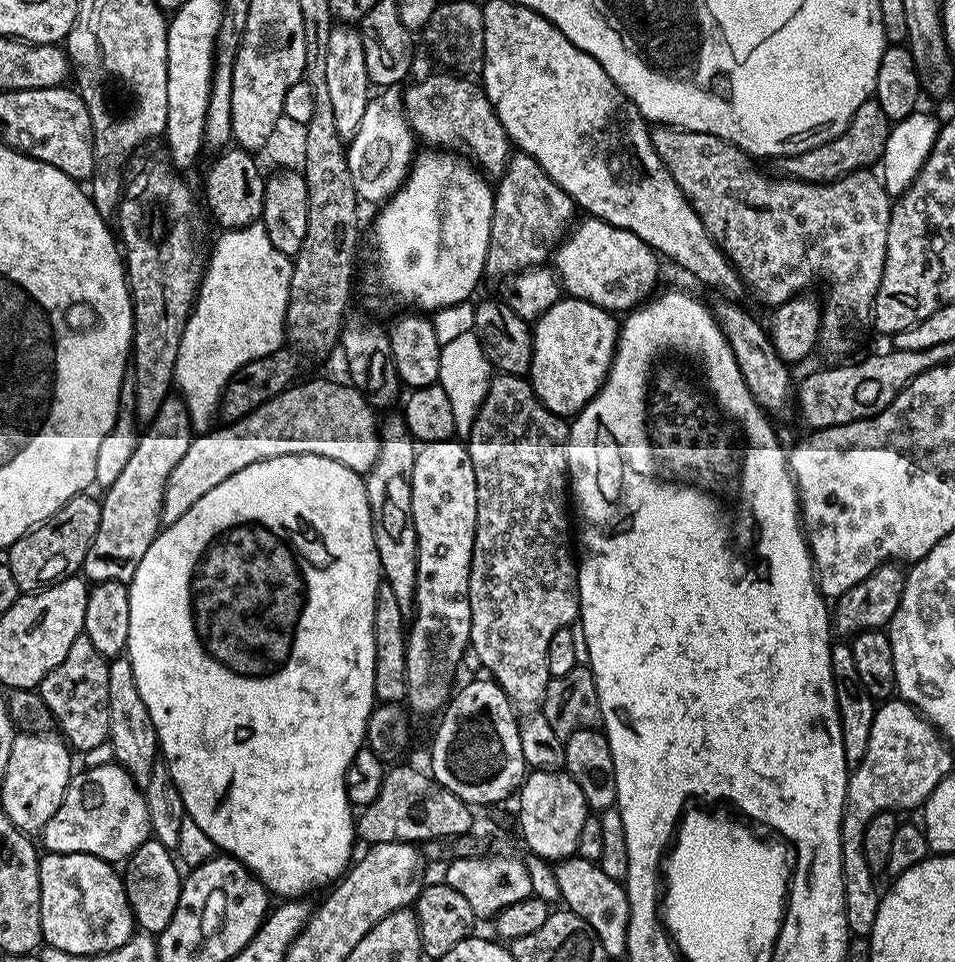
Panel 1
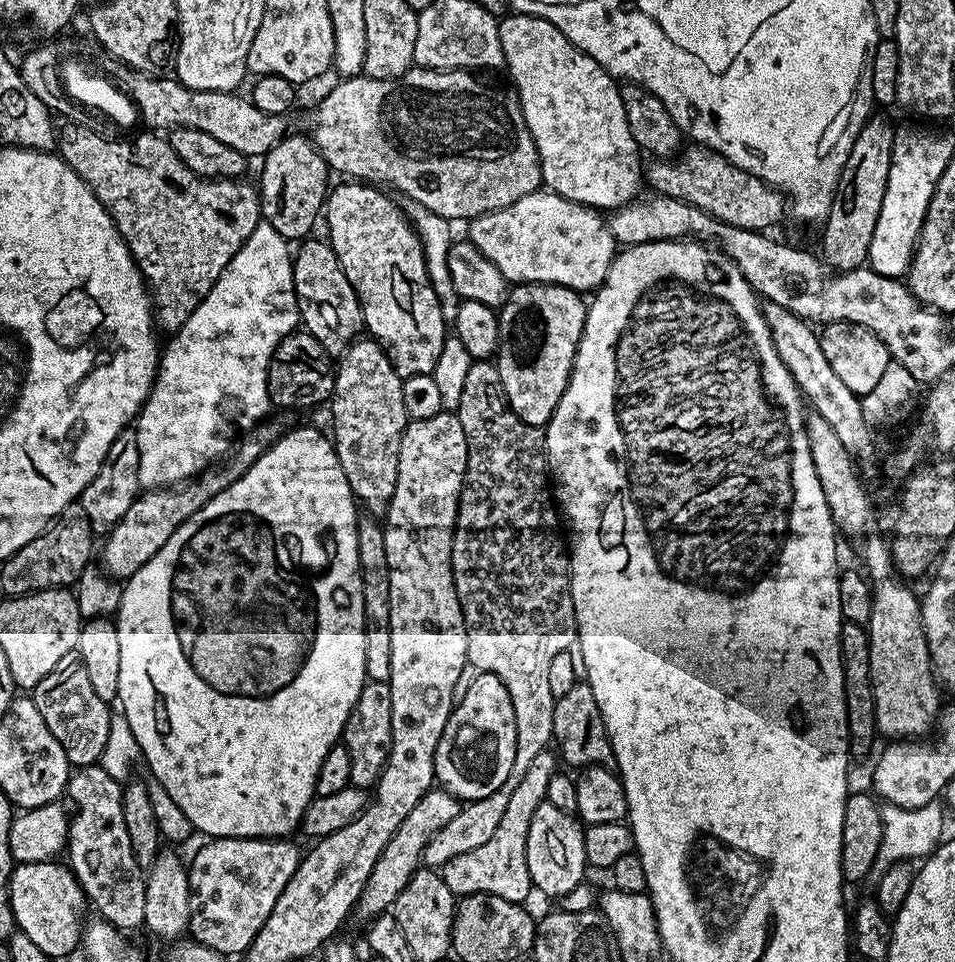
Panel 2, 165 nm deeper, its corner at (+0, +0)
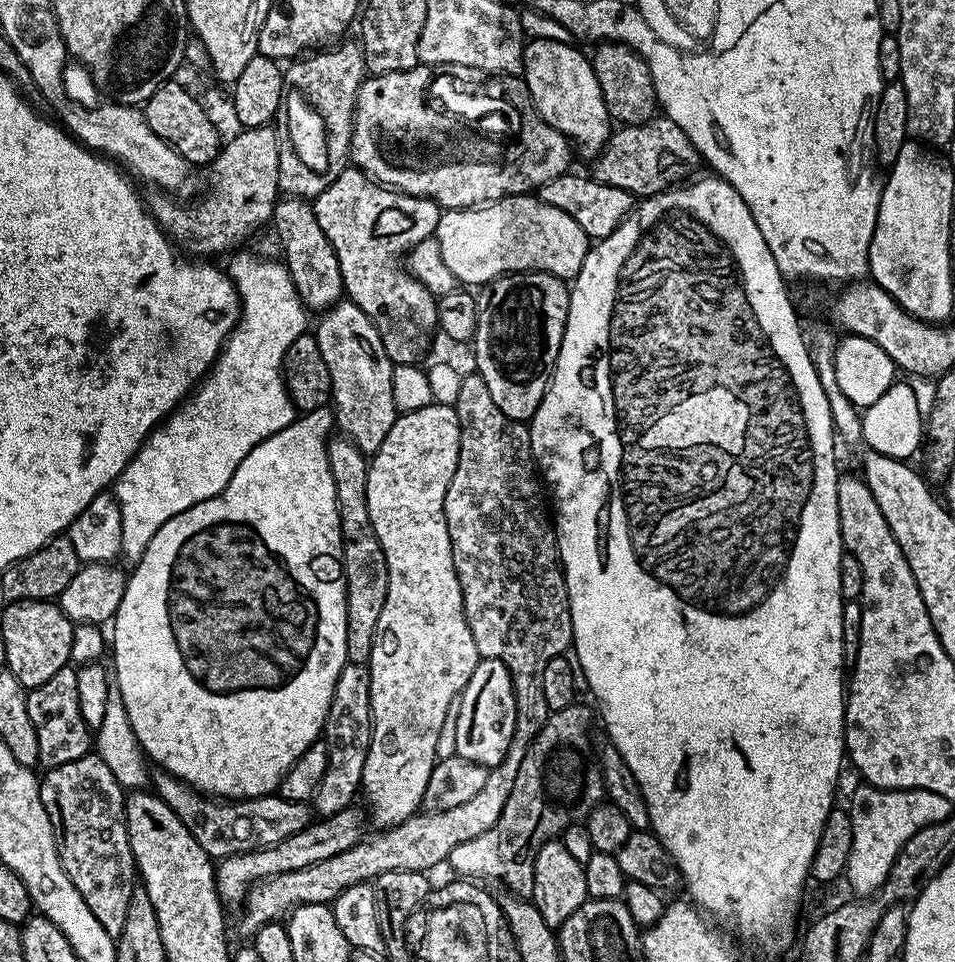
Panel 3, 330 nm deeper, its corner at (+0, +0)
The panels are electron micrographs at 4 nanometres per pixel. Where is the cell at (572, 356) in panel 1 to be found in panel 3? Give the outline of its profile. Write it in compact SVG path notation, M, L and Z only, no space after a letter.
M514 272L500 276L479 289L476 296L478 322L474 337L475 371L486 382L486 390L490 390L490 398L494 398L498 410L502 410L502 414L512 420L531 421L552 381L552 372L556 369L568 321L569 295L569 285L548 272Z

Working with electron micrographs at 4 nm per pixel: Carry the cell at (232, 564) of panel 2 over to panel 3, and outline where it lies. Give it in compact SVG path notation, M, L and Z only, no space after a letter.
M327 404L322 407L316 407L311 414L301 415L293 424L286 426L286 430L278 430L278 434L274 434L270 438L266 438L258 446L254 446L254 450L250 450L250 454L246 454L246 458L242 458L238 470L234 470L234 474L230 478L228 485L224 488L224 491L218 493L214 498L206 498L202 502L190 506L190 510L182 510L182 514L170 518L170 522L166 522L166 526L162 526L158 530L158 534L154 534L154 538L150 538L150 542L146 546L142 558L135 561L133 568L136 569L130 572L128 576L128 585L124 588L122 602L118 606L114 623L111 625L111 628L113 628L112 636L110 632L110 652L113 652L112 660L116 663L114 678L120 687L122 702L126 706L126 714L130 718L130 726L134 726L134 734L138 738L140 749L144 751L145 757L157 769L169 772L172 776L177 776L185 784L190 785L191 788L195 788L197 792L205 793L213 798L243 798L249 800L250 798L258 798L259 796L273 795L279 789L284 773L288 772L293 762L304 753L306 746L310 746L316 740L321 739L324 723L326 722L326 714L330 710L330 702L334 694L334 686L338 682L338 674L342 674L345 664L348 663L348 655L346 654L346 582L344 581L342 546L340 545L340 511L338 510L338 502L336 501L334 478L332 477L332 471L327 466L300 468L300 444L304 448L323 449L330 439L330 433L328 432L332 431L333 433L335 428L335 409L331 405Z

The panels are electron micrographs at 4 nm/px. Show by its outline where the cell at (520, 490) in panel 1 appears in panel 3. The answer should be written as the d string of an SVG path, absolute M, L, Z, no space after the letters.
M478 374L471 375L464 376L462 391L458 393L458 402L454 406L460 423L460 449L454 478L450 478L450 486L446 490L444 513L454 554L454 570L458 574L462 590L466 622L470 626L470 634L474 634L474 646L478 646L481 658L503 662L512 676L516 707L514 738L510 738L506 758L502 758L498 766L490 769L482 790L478 790L478 794L474 794L470 802L462 802L462 806L454 806L454 810L421 810L398 826L377 831L377 836L369 835L361 839L360 843L350 850L334 854L334 858L314 862L293 872L280 872L277 876L270 876L267 880L252 885L243 905L252 926L279 921L287 917L294 905L331 905L332 901L338 898L338 894L342 894L342 890L355 884L374 882L382 874L390 874L390 870L427 873L428 868L443 865L454 846L462 846L462 842L470 842L470 838L486 834L486 830L490 830L490 826L494 826L494 822L502 818L502 810L506 807L506 798L510 798L510 790L514 790L514 781L518 778L522 758L526 758L530 742L548 721L550 713L542 691L542 670L546 670L546 662L550 662L550 658L565 655L572 644L572 615L568 605L568 587L560 562L556 529L550 519L549 509L548 512L544 509L544 496L540 493L542 484L538 479L536 461L532 459L528 424L502 414L502 410L498 410L498 405L494 403L494 398L490 398L486 382Z

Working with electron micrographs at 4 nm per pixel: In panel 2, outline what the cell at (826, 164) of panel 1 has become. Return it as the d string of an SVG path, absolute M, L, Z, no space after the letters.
M692 142L675 158L656 158L651 163L646 168L646 184L653 188L653 193L685 200L687 204L698 206L703 212L709 212L723 224L751 232L764 232L772 230L768 228L774 227L783 218L784 212L786 216L785 193L746 169L734 166L713 148Z

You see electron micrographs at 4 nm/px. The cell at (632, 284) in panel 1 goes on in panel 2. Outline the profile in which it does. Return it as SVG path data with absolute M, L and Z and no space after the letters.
M547 190L531 192L502 210L478 216L467 228L471 244L513 285L557 284L588 294L604 283L618 255L617 240L597 209Z

